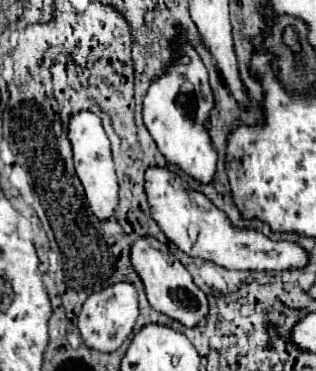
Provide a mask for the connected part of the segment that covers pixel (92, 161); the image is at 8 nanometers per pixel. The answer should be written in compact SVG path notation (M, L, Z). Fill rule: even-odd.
M83 110L69 120L69 140L73 144L73 158L75 158L75 170L77 176L85 188L85 198L91 206L91 212L99 220L107 220L115 214L115 208L119 204L119 186L115 176L115 166L111 160L111 148L107 134L101 126L99 116L95 116L89 110Z

